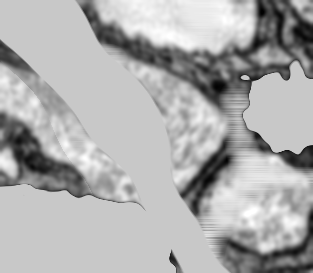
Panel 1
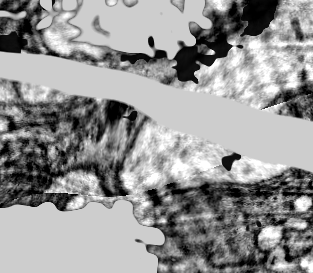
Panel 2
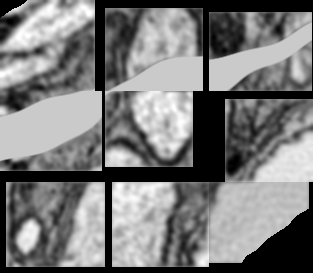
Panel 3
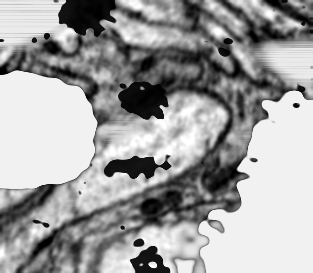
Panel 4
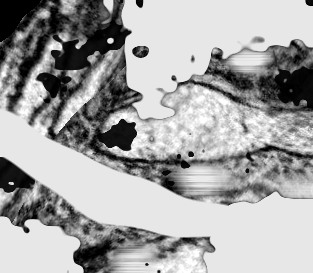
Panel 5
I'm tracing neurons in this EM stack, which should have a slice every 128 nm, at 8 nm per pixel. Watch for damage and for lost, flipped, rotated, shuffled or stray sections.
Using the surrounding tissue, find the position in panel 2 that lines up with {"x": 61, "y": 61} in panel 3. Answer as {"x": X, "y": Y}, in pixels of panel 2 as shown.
{"x": 183, "y": 264}

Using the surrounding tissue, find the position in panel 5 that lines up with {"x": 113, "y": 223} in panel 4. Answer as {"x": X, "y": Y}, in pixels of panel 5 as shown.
{"x": 231, "y": 168}

